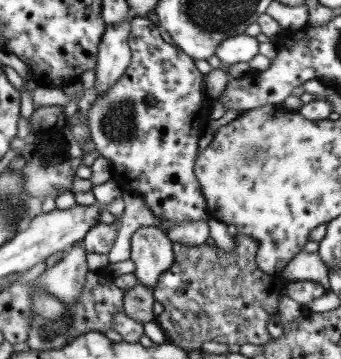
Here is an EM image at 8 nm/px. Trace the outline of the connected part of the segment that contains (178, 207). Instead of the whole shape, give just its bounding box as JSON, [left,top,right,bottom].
[88,16,213,232]

